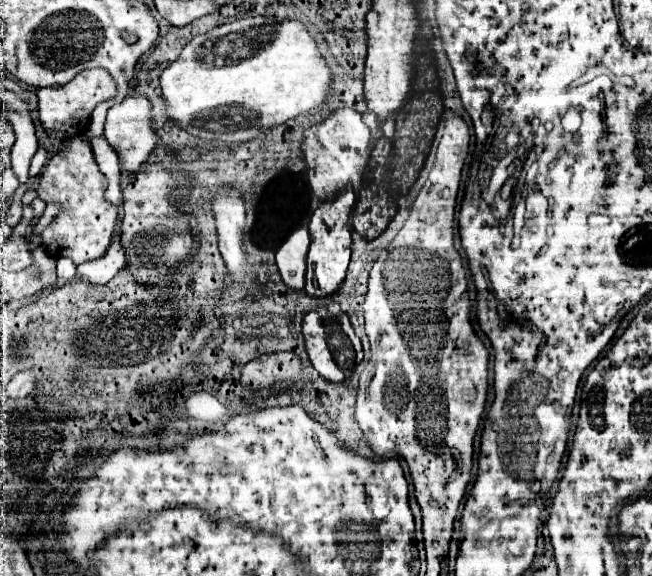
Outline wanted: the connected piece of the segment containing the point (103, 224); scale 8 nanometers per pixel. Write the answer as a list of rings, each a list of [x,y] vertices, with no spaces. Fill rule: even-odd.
[[[82,137],[70,139],[66,153],[62,155],[58,153],[50,159],[40,177],[38,197],[44,199],[46,203],[48,201],[62,203],[62,211],[58,213],[58,217],[54,217],[52,223],[42,231],[42,245],[52,257],[64,255],[72,259],[74,265],[80,265],[106,255],[114,231],[118,229],[120,223],[120,211],[118,207],[104,201],[104,189],[106,177],[102,177],[102,171],[94,161],[90,143],[84,141]]]

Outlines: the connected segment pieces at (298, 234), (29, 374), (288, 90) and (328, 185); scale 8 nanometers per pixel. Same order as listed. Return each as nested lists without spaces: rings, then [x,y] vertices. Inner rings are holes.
[[[298,227],[276,251],[276,265],[286,287],[300,291],[304,289],[306,277],[306,255],[310,247],[310,231],[306,227]]]
[[[32,369],[18,371],[6,385],[6,393],[12,397],[26,397],[32,389],[34,389],[34,371]]]
[[[244,17],[226,25],[220,25],[200,37],[194,37],[184,51],[180,53],[180,57],[168,67],[164,69],[164,73],[160,75],[160,87],[162,87],[162,97],[166,101],[166,109],[168,109],[168,117],[178,121],[182,125],[182,129],[186,129],[190,135],[200,137],[200,139],[220,139],[226,143],[242,143],[242,141],[252,141],[260,135],[260,131],[268,131],[276,125],[282,125],[290,119],[296,119],[302,113],[308,113],[312,109],[322,109],[324,103],[328,101],[330,89],[332,89],[332,69],[328,67],[326,59],[320,55],[318,43],[314,41],[314,37],[310,35],[308,27],[302,21],[294,21],[294,19],[284,19],[284,21],[276,21],[276,17]]]
[[[338,109],[328,119],[324,119],[320,125],[314,125],[306,131],[302,151],[308,165],[308,181],[314,191],[314,195],[320,199],[320,203],[332,201],[342,189],[352,187],[358,191],[360,177],[364,173],[364,167],[368,163],[370,155],[370,129],[364,125],[360,113],[354,109]]]

